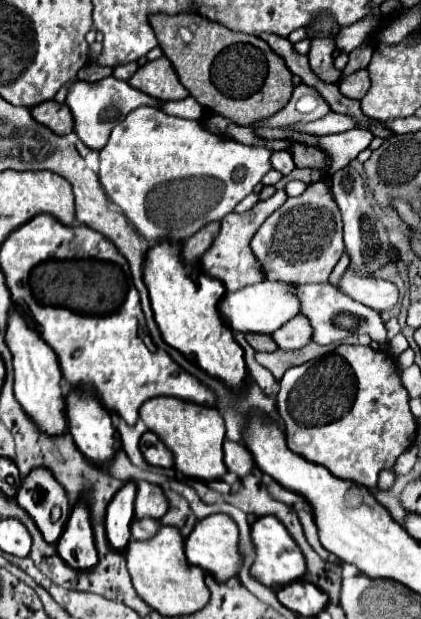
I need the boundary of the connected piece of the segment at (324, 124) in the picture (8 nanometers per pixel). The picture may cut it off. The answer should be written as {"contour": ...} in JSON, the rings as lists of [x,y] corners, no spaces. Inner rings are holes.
{"contour":[[[329,112],[325,118],[309,122],[309,124],[297,124],[293,126],[293,130],[299,132],[307,132],[307,134],[317,134],[317,136],[325,136],[325,134],[337,134],[337,132],[345,132],[355,128],[355,120],[351,116],[345,114],[337,114],[337,112]]]}

